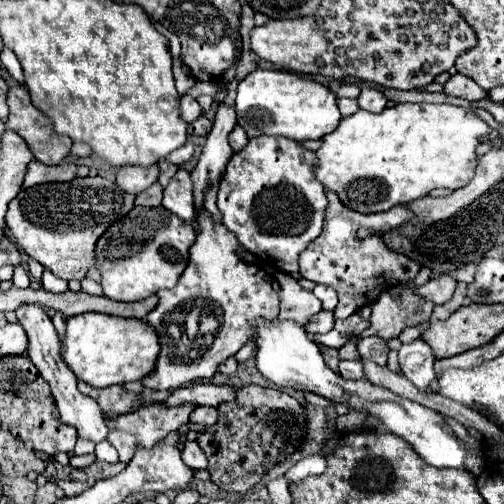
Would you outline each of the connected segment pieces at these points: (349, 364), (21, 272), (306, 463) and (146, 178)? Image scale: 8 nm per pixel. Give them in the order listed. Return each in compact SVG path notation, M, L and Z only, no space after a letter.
M340 360L340 374L344 378L364 378L364 372L362 372L362 362L356 362L356 360Z
M21 265L15 266L12 282L16 287L21 289L30 287L30 278Z
M312 454L312 456L306 456L302 458L300 462L296 462L288 472L286 472L286 480L288 482L300 482L308 476L314 476L314 474L322 474L326 468L326 462L324 462L324 456L322 454Z
M156 164L150 168L126 166L126 168L120 168L116 174L118 186L130 194L140 194L142 190L146 190L156 180L158 180L158 166Z

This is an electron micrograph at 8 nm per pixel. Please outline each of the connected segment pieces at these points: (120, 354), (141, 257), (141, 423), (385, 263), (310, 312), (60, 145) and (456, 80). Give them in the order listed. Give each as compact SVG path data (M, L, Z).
M78 314L68 318L66 326L64 362L78 380L94 388L106 388L112 384L142 380L154 372L160 354L160 342L156 330L146 320L112 314Z
M134 206L128 216L108 228L96 244L98 270L102 272L104 296L118 302L138 302L162 288L174 288L188 264L188 248L194 244L192 224L180 220L164 206Z
M152 404L132 414L118 416L116 420L110 420L108 426L136 434L138 444L142 444L144 448L152 448L154 444L158 444L158 440L166 438L166 434L186 424L194 408L196 404L180 404L180 406Z
M326 190L328 196L328 208L326 208L326 220L322 234L300 254L300 274L312 282L328 284L338 292L340 304L334 308L334 318L348 318L350 314L358 312L362 306L372 304L386 288L392 286L392 274L394 274L394 284L404 284L412 282L414 276L420 270L420 264L414 262L412 258L392 252L382 236L370 236L366 240L358 240L356 232L360 226L368 228L378 228L382 234L388 230L394 230L408 220L414 220L416 216L406 208L406 204L398 204L390 208L388 212L378 212L378 214L362 214L356 210L346 208L340 198Z
M276 272L276 280L280 284L280 316L278 320L292 320L296 324L306 326L306 322L322 310L320 300L310 292L304 290L290 274Z
M14 86L10 88L8 92L8 106L10 106L10 116L8 116L8 130L14 130L16 134L20 134L26 144L30 146L34 158L42 164L48 164L48 166L54 166L54 164L60 164L62 160L66 160L70 156L70 148L72 148L72 140L68 136L62 136L62 134L56 134L54 128L52 128L52 120L42 114L30 100L28 96L28 90L22 88L22 86Z
M456 74L452 76L448 82L446 82L446 88L444 88L446 94L450 96L460 96L460 98L466 98L470 102L474 100L482 100L488 96L488 92L484 88L480 88L472 78L464 76L464 74Z

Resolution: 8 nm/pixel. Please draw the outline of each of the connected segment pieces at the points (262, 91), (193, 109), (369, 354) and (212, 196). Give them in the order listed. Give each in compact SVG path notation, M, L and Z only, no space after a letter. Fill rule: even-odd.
M254 70L238 84L236 116L244 132L252 136L286 136L292 140L318 140L334 132L342 120L336 96L312 78L282 70Z
M184 96L182 102L180 102L180 116L182 116L182 120L186 124L192 124L200 114L202 114L200 104L192 96Z
M378 336L362 338L362 340L360 340L360 346L358 346L358 352L360 352L364 358L376 362L378 366L386 366L388 346L386 346L386 342L384 342L382 338L378 338Z
M212 186L205 190L205 202L204 202L204 208L210 212L213 220L215 222L222 222L222 215L220 211L218 210L216 201L217 201L217 193L218 187Z

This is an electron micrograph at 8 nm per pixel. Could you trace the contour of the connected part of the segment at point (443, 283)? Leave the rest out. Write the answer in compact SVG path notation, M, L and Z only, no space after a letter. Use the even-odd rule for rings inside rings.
M432 274L432 278L418 288L420 296L426 296L426 300L432 300L434 304L446 304L456 290L456 280L448 274Z

